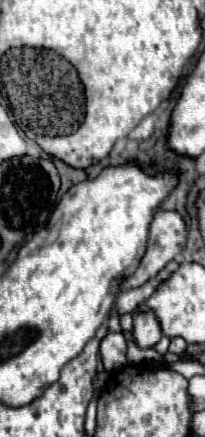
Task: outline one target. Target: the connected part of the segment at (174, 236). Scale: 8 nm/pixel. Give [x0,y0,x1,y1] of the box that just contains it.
[121,210,187,290]

